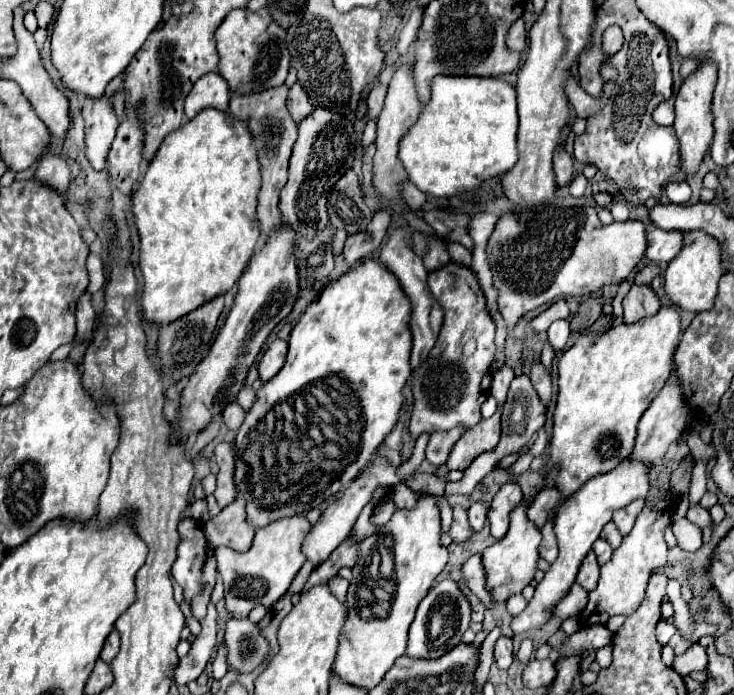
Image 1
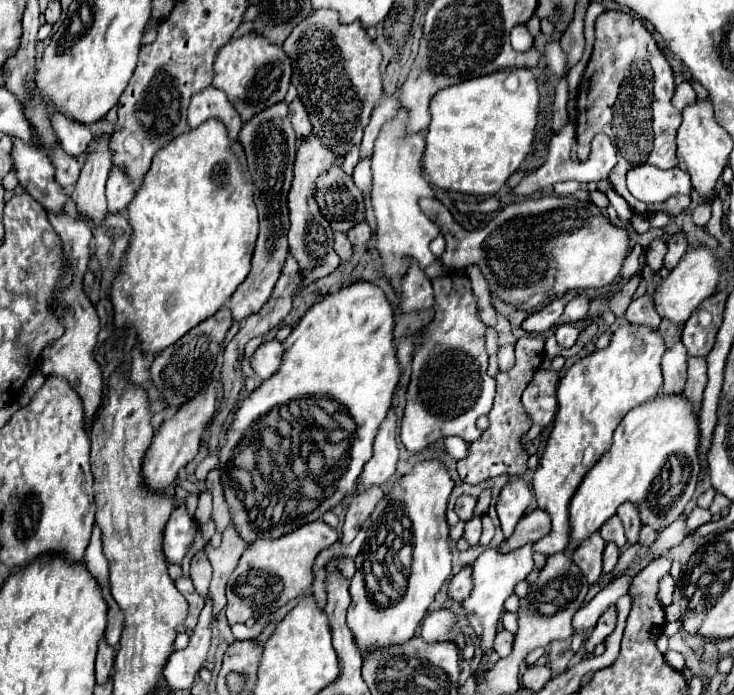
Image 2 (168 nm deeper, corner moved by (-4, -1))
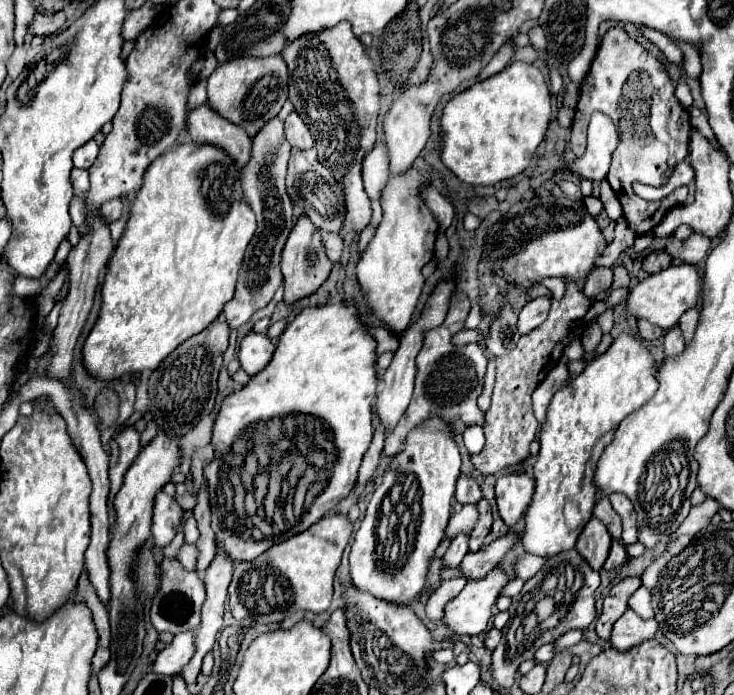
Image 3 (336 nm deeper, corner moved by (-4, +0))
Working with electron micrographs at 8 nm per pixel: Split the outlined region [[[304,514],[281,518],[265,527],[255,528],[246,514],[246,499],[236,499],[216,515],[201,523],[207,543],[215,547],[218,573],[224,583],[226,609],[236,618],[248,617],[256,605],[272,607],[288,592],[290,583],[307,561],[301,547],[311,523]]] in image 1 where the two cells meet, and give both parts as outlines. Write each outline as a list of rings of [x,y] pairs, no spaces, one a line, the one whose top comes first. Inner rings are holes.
[[[240,496],[201,525],[209,545],[227,546],[239,553],[248,551],[255,537],[256,528],[246,514],[246,499]]]
[[[304,514],[291,518],[281,518],[265,527],[255,530],[252,546],[246,552],[239,553],[227,546],[215,546],[218,573],[224,583],[226,609],[236,618],[248,617],[256,605],[272,607],[280,597],[288,592],[290,583],[307,561],[301,547],[311,523]]]

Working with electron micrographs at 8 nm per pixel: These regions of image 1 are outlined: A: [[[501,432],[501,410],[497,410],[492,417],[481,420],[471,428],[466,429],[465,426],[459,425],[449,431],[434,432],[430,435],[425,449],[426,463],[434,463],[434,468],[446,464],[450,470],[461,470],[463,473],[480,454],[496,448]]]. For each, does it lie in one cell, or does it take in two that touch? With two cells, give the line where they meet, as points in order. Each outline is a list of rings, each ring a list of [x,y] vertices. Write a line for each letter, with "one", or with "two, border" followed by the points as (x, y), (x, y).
A: two, border (466, 429), (450, 448), (449, 454), (444, 461), (445, 463)

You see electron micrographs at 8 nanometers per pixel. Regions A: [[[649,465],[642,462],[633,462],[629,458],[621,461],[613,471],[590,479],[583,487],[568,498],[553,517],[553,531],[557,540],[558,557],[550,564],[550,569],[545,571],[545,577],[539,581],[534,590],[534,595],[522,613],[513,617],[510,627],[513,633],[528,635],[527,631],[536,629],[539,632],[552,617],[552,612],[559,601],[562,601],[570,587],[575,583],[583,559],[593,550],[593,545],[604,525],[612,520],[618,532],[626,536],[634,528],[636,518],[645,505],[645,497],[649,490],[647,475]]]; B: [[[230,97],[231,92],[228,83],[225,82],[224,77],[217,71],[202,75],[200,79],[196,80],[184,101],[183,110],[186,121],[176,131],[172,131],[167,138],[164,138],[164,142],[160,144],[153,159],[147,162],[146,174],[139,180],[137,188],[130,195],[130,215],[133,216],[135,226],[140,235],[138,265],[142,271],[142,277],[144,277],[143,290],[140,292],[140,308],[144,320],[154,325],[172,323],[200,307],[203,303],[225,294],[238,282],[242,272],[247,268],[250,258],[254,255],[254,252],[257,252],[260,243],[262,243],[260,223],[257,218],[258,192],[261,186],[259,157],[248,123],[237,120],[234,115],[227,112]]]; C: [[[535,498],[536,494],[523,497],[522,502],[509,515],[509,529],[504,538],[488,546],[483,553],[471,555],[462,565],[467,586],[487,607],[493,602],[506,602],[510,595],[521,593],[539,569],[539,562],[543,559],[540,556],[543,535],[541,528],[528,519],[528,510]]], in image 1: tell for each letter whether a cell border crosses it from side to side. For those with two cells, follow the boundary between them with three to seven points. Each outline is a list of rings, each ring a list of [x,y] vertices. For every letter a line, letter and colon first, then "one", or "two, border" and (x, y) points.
A: two, border (644, 500), (635, 498), (624, 507), (618, 509), (611, 519)
B: two, border (226, 112), (206, 106), (186, 120)
C: two, border (481, 554), (480, 563), (484, 569), (486, 587), (490, 591), (493, 601)

